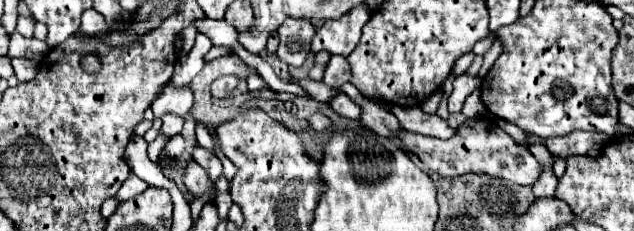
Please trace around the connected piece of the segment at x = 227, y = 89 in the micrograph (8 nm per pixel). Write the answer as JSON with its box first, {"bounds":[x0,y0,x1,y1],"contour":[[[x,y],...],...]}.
{"bounds":[212,75,238,97],"contour":[[[222,75],[222,77],[218,77],[214,83],[212,83],[212,95],[214,97],[228,97],[234,89],[236,89],[236,85],[238,85],[238,77],[236,75]]]}

